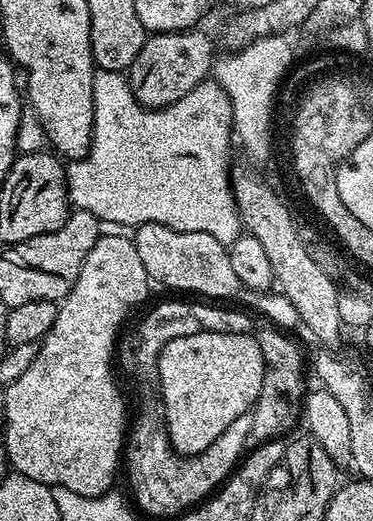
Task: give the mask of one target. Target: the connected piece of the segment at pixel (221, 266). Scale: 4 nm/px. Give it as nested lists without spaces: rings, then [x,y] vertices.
[[[143,223],[132,230],[135,251],[143,262],[150,282],[178,289],[181,293],[202,293],[205,299],[237,297],[243,293],[239,275],[231,267],[226,242],[207,231],[179,231],[161,223]]]

